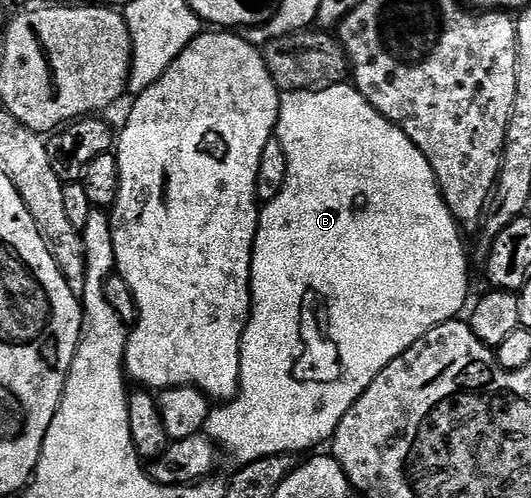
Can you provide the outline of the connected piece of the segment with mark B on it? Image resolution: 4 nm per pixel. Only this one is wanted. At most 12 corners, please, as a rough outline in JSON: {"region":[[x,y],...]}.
{"region":[[352,84],[278,103],[241,464],[329,443],[470,294],[428,160]]}

